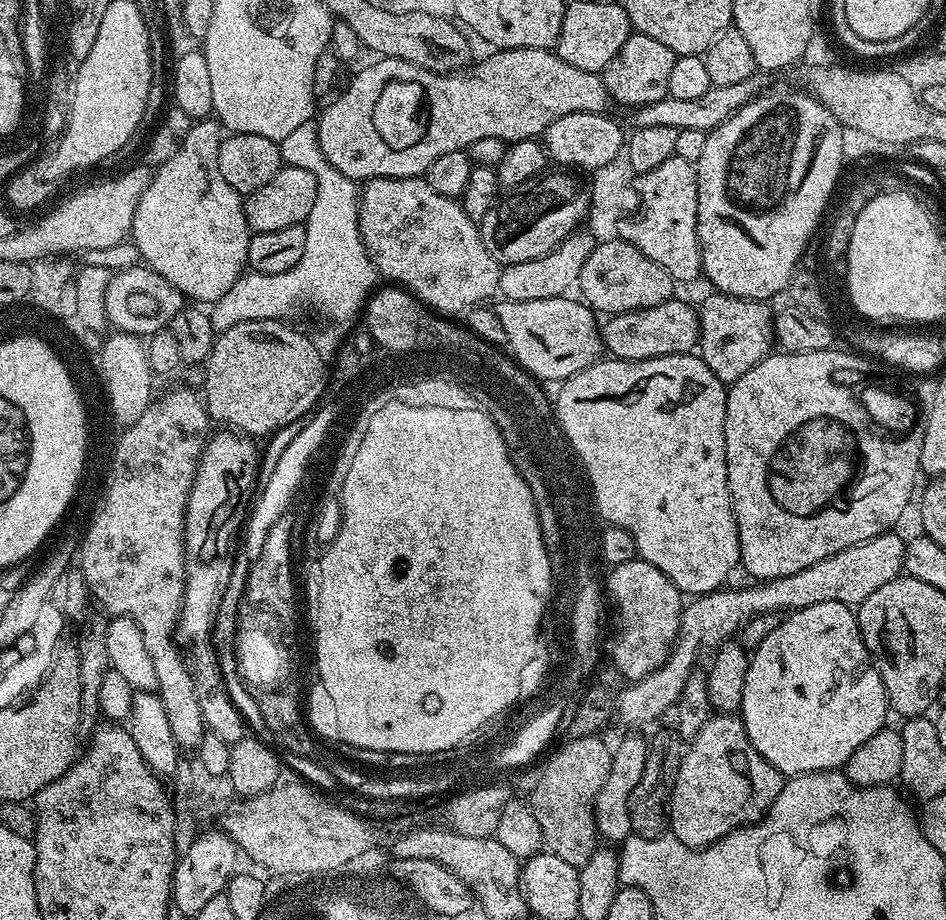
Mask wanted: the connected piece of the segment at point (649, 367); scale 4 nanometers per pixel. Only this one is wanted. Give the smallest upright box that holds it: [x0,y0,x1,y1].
[554,355,740,597]

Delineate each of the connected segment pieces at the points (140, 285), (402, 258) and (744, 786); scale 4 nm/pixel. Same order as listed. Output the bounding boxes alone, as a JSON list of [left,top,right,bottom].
[[105,266,186,338],[360,176,502,318],[666,715,785,848]]

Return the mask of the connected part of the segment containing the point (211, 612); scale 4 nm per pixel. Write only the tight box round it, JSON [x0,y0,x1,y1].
[176,430,258,746]

